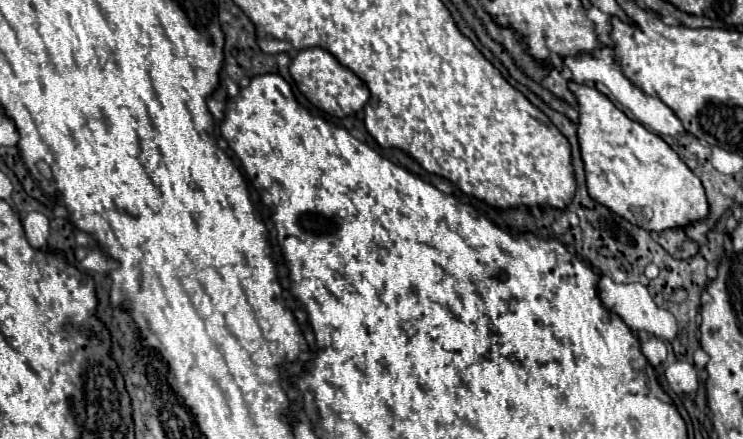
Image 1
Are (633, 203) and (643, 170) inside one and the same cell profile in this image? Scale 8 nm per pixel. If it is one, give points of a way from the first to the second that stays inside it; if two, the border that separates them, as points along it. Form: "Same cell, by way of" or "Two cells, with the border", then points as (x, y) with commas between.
Same cell, by way of (631, 193)

